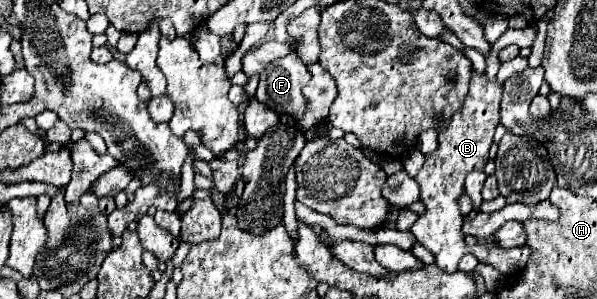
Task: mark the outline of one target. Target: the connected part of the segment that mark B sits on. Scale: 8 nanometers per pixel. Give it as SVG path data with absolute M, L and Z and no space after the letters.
M472 70L470 90L468 90L468 96L466 96L460 112L456 112L456 116L452 116L452 120L448 120L448 124L444 128L440 128L438 148L432 154L424 156L424 166L414 178L420 184L420 200L426 206L426 212L418 216L418 220L414 222L414 226L410 230L418 238L418 242L436 256L436 266L442 268L444 272L456 272L460 258L466 254L466 248L470 248L462 236L464 220L460 214L458 200L464 194L466 174L474 172L474 170L484 170L484 166L488 162L488 150L492 146L492 136L494 136L496 126L500 124L500 100L502 100L502 84L498 80L488 80L486 74L478 74Z

